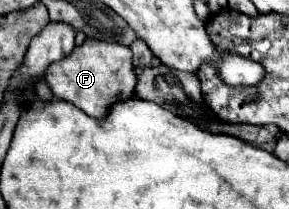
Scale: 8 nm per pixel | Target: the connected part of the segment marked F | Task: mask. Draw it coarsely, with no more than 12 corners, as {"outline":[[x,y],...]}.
{"outline":[[87,39],[45,81],[101,119],[135,97],[133,53]]}

